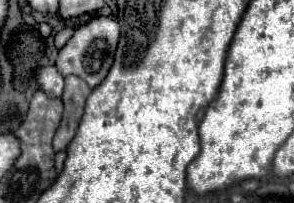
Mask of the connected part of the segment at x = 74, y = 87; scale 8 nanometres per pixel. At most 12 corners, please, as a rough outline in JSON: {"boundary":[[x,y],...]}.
{"boundary":[[79,76],[65,78],[55,152],[67,150],[79,128],[91,88]]}

